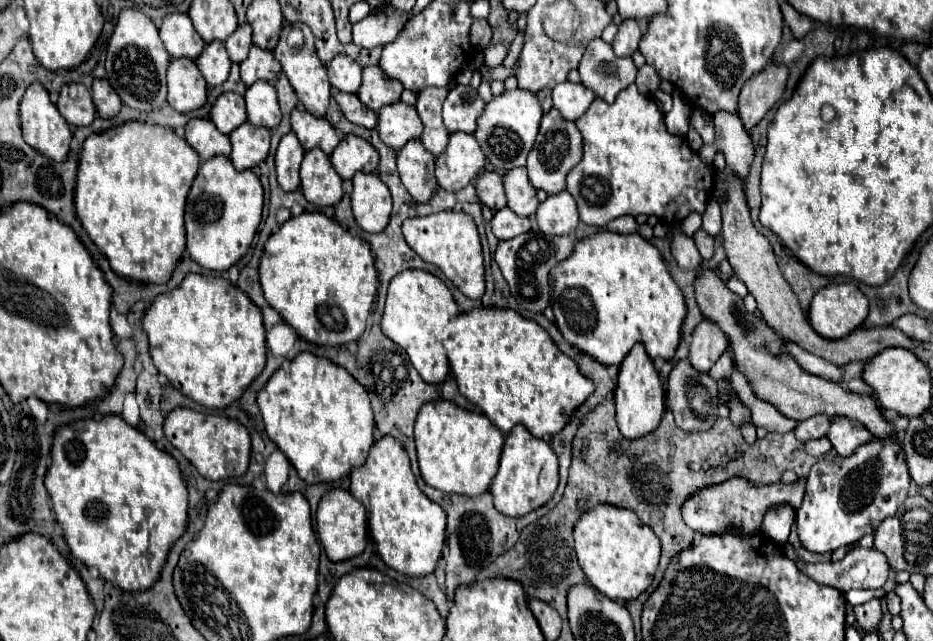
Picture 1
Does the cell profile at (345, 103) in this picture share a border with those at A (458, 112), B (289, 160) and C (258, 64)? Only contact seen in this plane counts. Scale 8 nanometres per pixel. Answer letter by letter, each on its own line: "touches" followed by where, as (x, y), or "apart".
A: apart
B: apart
C: apart

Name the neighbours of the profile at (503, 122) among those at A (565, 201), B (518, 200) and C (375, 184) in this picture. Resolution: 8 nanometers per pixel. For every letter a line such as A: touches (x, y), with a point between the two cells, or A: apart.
A: apart
B: touches (516, 167)
C: apart

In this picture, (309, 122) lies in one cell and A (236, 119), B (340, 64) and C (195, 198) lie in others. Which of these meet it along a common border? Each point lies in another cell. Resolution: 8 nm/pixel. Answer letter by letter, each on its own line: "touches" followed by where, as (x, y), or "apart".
A: apart
B: apart
C: apart

